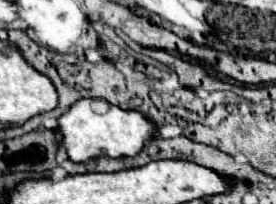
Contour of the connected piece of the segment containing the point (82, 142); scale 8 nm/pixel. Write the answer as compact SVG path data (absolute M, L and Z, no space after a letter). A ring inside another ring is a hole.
M80 99L66 115L58 119L58 131L66 145L68 157L76 163L92 157L132 157L158 131L158 125L136 109L120 109L106 99Z

